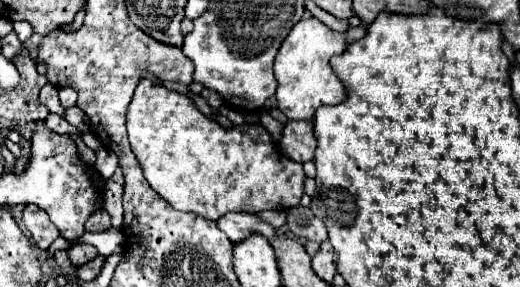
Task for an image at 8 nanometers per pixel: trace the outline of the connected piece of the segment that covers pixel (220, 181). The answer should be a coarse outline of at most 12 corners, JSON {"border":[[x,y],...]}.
{"border":[[142,79],[128,137],[178,211],[288,209],[302,165]]}

